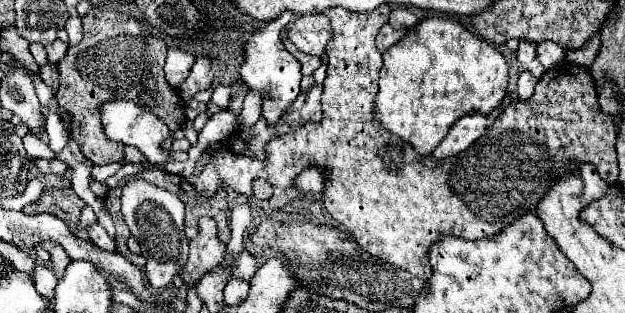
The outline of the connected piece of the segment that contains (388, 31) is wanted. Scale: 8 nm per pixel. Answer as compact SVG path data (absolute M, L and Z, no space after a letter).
M387 23L387 25L383 25L383 27L381 27L381 31L379 31L379 35L377 35L377 39L375 39L377 51L379 51L379 53L383 53L383 51L385 51L385 49L389 49L391 45L395 45L399 39L403 39L403 37L405 37L405 33L407 33L407 29L405 29L405 31L397 31L397 29L393 29L389 23Z

